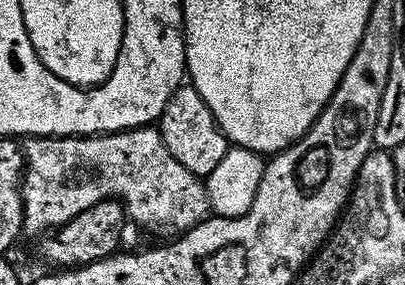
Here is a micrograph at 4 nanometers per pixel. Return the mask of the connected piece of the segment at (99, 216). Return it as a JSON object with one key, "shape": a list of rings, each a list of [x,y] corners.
{"shape":[[[118,199],[98,201],[96,205],[83,207],[76,217],[71,217],[63,226],[58,226],[59,234],[47,231],[38,238],[39,253],[51,267],[78,267],[91,265],[103,257],[110,257],[120,248],[123,228],[129,225],[129,218],[123,202]]]}

